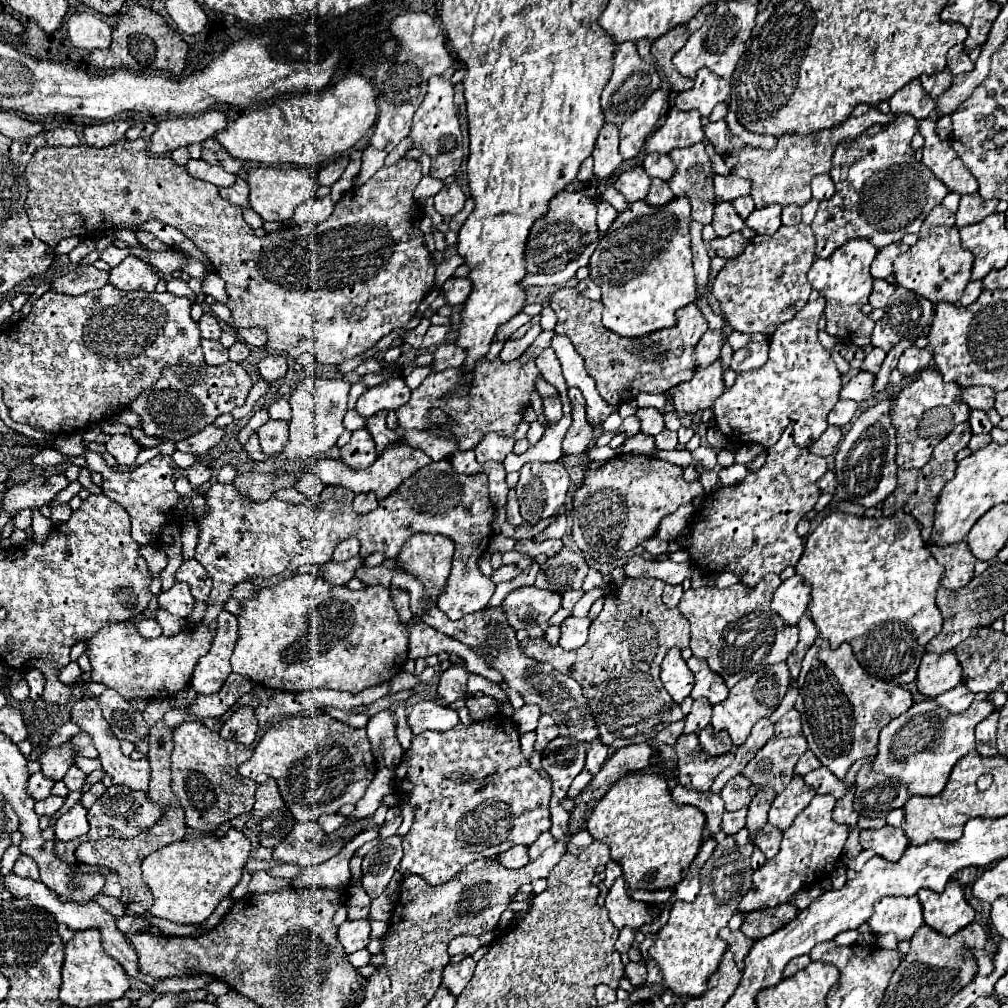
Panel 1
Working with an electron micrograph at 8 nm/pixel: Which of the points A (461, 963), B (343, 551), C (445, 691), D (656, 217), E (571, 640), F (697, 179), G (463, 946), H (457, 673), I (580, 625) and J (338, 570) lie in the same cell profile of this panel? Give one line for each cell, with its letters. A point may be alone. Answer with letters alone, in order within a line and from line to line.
A
B
C H
D
E I
F
G
J

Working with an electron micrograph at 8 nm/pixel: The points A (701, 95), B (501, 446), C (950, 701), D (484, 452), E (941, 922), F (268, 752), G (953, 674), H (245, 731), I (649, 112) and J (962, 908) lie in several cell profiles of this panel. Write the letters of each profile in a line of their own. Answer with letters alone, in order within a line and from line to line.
A
B D
C
E J
F
G
H
I

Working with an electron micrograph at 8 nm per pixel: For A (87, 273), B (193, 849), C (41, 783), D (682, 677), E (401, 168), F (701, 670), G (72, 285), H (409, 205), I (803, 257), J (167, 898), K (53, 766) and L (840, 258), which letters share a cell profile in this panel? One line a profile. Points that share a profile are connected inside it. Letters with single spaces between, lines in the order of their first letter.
A G
B J
C
D
E H
F
I
K
L

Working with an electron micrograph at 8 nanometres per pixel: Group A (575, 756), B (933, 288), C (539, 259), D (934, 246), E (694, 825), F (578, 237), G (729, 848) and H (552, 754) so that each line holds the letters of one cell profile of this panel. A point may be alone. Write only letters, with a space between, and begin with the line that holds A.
A H
B D
C F
E
G

